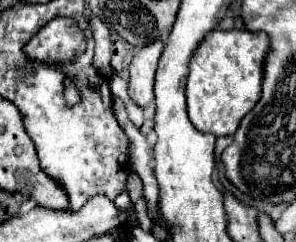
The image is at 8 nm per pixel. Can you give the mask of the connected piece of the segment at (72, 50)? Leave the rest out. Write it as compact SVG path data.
M55 18L31 38L25 52L39 62L67 62L85 48L83 32L71 18Z

